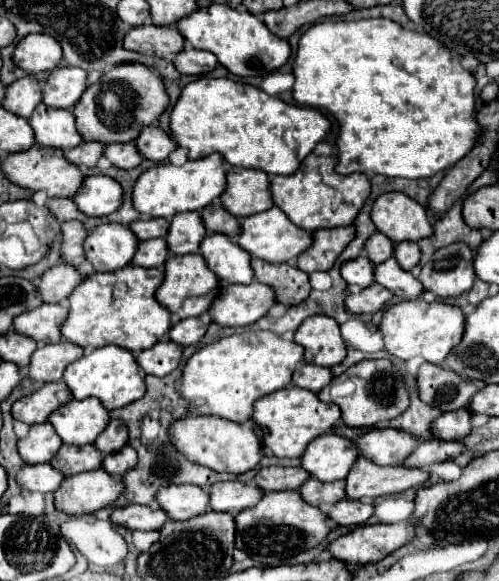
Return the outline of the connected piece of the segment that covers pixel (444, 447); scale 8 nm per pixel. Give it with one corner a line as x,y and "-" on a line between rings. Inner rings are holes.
429,439
417,445
417,449
407,457
405,465
409,467
419,467
423,469
425,465
431,465
435,461
445,461
445,459
453,459
461,453
465,453
465,445
461,441
437,441
437,439

